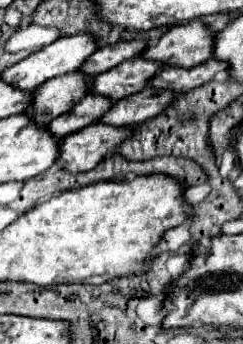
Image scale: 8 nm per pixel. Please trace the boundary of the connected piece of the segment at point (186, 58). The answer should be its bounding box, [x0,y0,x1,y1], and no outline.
[141,20,215,68]

